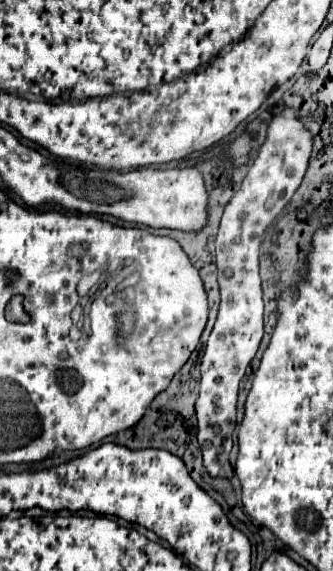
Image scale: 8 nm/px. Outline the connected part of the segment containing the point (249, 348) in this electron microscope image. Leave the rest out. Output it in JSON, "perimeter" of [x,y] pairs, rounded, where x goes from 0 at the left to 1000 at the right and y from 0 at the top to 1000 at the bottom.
{"perimeter":[[[859,191],[829,201],[805,219],[805,236],[775,264],[763,289],[727,317],[721,335],[691,349],[673,366],[661,405],[649,415],[649,464],[661,496],[661,545],[643,576],[619,597],[607,625],[601,692],[589,702],[595,727],[595,776],[613,797],[613,818],[637,835],[685,811],[697,790],[697,758],[709,744],[709,702],[721,664],[733,660],[751,632],[763,629],[793,587],[793,531],[775,478],[781,422],[805,394],[859,363],[895,331],[937,264],[937,236],[883,194]]]}

